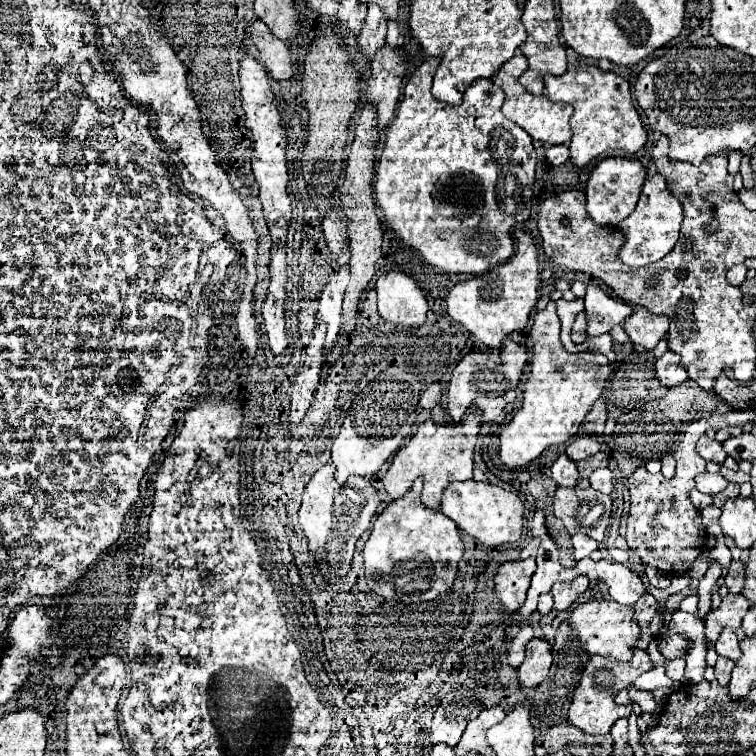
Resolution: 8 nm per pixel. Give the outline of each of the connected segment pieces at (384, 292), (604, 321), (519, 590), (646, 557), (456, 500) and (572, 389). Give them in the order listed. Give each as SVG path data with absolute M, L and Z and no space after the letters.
M395 269L377 279L379 315L397 325L421 327L427 315L427 299L419 285L403 271Z
M589 285L585 295L585 313L587 335L597 337L609 333L615 325L621 325L633 313L633 307L619 299L611 299L597 285Z
M535 559L509 561L499 567L499 573L495 575L495 591L509 613L517 611L523 605L533 573L535 573Z
M689 429L683 443L675 447L677 473L671 481L663 475L651 475L645 467L639 467L629 477L631 493L631 511L627 523L627 543L639 553L645 565L653 565L667 573L687 573L693 561L699 557L703 547L703 525L699 511L693 507L689 493L695 489L695 475L705 471L707 461L695 451L697 439L703 435L703 429Z
M461 481L451 483L443 495L441 511L453 519L459 527L467 529L467 533L487 547L497 547L503 543L515 543L521 537L523 529L523 503L521 499L491 483L477 483L477 481Z
M549 303L543 311L535 315L531 337L533 337L533 357L531 373L525 383L523 407L515 413L509 425L501 433L501 461L509 469L517 469L537 459L545 449L557 447L577 435L585 415L591 411L595 399L601 397L605 381L615 371L615 365L607 361L601 353L567 353L559 339L561 321L555 313L555 303Z

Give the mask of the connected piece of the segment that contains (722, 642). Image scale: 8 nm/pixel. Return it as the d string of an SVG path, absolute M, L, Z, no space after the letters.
M723 629L717 643L715 643L715 649L721 657L727 657L727 659L733 659L737 661L739 655L741 655L741 649L739 649L739 641L733 633L733 629Z

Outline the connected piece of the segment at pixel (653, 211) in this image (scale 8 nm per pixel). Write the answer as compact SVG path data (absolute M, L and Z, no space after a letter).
M655 175L655 177L647 179L647 183L643 185L641 199L639 199L637 205L639 207L623 223L619 223L619 229L627 237L625 245L619 251L619 257L621 257L621 261L625 265L631 265L631 267L649 265L649 263L655 263L655 261L663 259L675 247L675 243L679 239L681 221L683 221L681 203L669 191L667 181L665 181L663 175Z

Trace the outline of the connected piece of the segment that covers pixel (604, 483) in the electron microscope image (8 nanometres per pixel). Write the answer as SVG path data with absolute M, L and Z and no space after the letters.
M595 469L591 475L589 475L589 481L591 481L591 487L601 491L601 493L611 493L611 471L609 469Z

